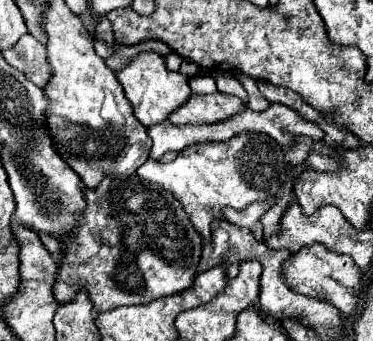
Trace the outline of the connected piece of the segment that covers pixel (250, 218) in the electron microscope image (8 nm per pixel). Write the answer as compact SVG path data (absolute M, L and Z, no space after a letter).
M254 202L254 206L248 206L246 210L242 212L236 212L236 210L226 210L224 212L224 218L236 226L242 226L242 228L248 228L256 234L258 240L262 240L262 224L258 222L258 218L262 216L262 210L266 210L266 206L270 206L270 202Z

